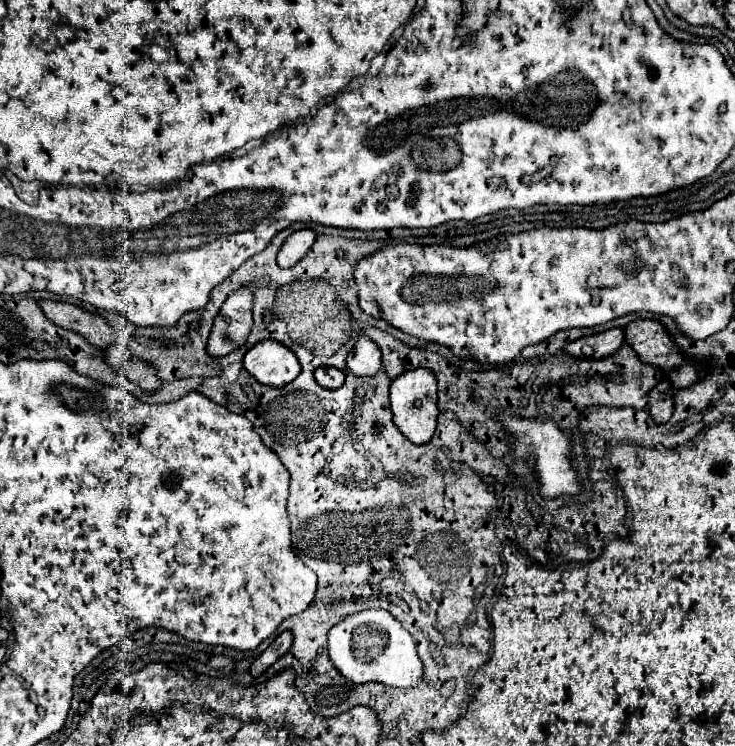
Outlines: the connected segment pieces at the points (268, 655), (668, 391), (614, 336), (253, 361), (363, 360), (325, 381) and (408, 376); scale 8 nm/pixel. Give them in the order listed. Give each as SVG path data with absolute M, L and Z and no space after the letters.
M284 631L282 635L278 635L274 639L274 643L260 657L256 657L256 661L250 667L250 675L252 677L260 677L274 661L278 661L290 649L290 645L292 645L292 633Z
M668 379L660 381L660 385L656 385L650 391L650 401L648 401L648 411L654 417L654 421L658 423L666 423L672 413L674 413L674 393L672 393L672 383Z
M610 329L604 333L596 333L572 341L566 347L566 351L580 359L602 359L618 351L622 343L624 343L624 329Z
M268 339L256 343L244 355L244 369L268 387L284 387L298 377L300 363L288 347Z
M360 335L346 363L354 375L374 375L382 367L382 353L370 337Z
M318 367L314 375L316 375L316 381L326 389L338 389L344 383L344 371L336 367Z
M414 369L410 373L404 373L402 377L396 377L390 385L390 409L394 413L394 425L402 431L402 435L416 443L428 443L436 429L436 417L438 417L438 385L436 377L430 369Z

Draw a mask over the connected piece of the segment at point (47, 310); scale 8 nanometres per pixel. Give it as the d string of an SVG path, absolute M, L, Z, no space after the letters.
M40 301L40 307L52 323L70 331L84 333L84 337L100 349L106 349L116 341L116 329L112 329L102 315L88 313L72 303L62 301Z

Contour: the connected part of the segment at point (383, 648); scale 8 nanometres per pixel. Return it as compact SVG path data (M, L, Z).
M364 609L360 613L346 617L338 625L334 625L328 633L328 651L330 651L330 659L332 659L334 667L340 671L340 675L344 675L346 679L350 679L356 685L358 683L382 683L386 687L412 689L424 677L424 665L416 653L412 635L408 631L404 631L404 627L384 609Z

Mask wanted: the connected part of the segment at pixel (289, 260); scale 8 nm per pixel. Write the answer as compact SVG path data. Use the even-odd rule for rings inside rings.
M300 229L294 231L282 245L280 253L278 253L278 265L280 267L292 267L296 265L312 247L312 243L316 241L316 233L312 229Z

